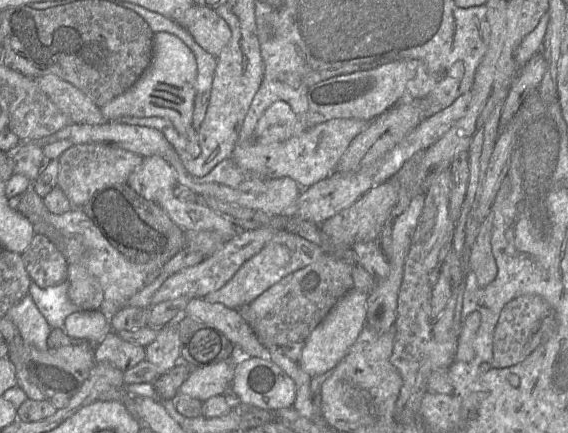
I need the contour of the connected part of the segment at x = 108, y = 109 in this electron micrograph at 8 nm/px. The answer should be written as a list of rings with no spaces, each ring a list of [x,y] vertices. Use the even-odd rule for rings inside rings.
[[[159,32],[153,36],[153,55],[150,65],[135,84],[101,107],[107,121],[123,116],[161,117],[173,123],[187,139],[186,151],[193,157],[200,155],[197,131],[192,125],[196,95],[197,62],[193,52],[175,35]]]

